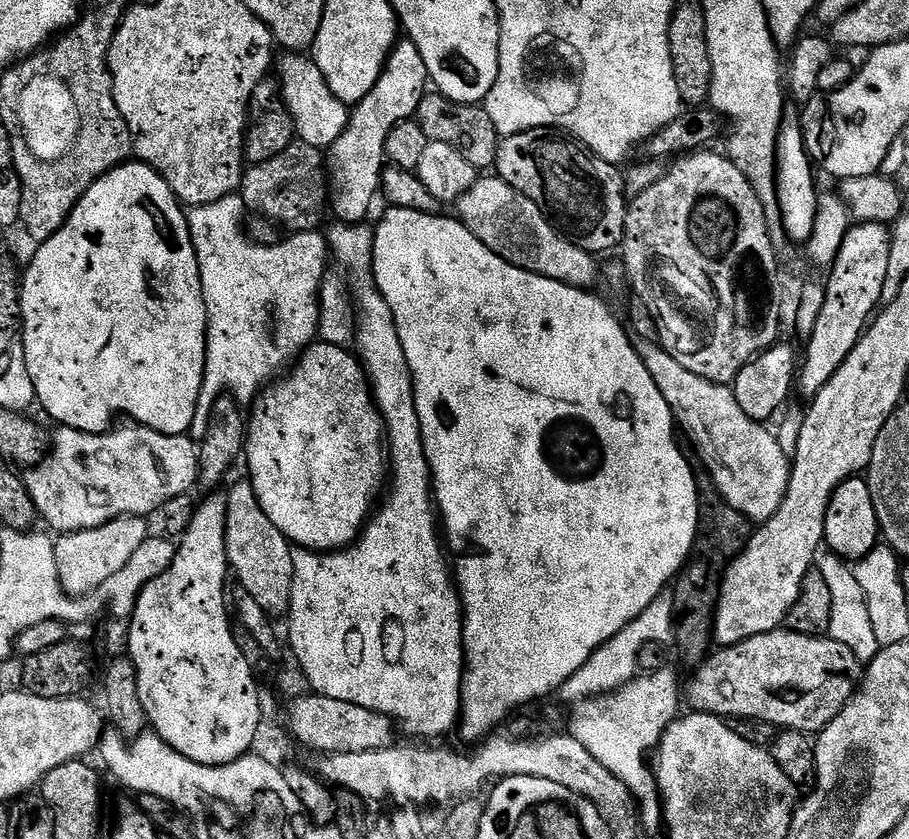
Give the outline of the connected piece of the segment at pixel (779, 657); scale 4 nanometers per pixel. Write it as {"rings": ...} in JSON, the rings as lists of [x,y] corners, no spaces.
{"rings":[[[777,630],[775,632],[767,632],[766,634],[758,634],[754,638],[746,638],[737,644],[721,647],[719,650],[713,651],[711,656],[693,672],[696,673],[693,674],[692,681],[689,684],[687,681],[686,684],[686,704],[687,707],[689,704],[689,709],[692,712],[709,712],[712,716],[719,716],[721,718],[732,718],[728,716],[739,718],[745,716],[751,720],[762,719],[764,722],[774,723],[780,730],[792,729],[807,734],[818,734],[843,710],[852,693],[856,691],[858,681],[862,676],[862,664],[847,646],[842,646],[842,642],[825,638],[824,636],[807,636],[806,634],[798,634],[791,630]]]}

